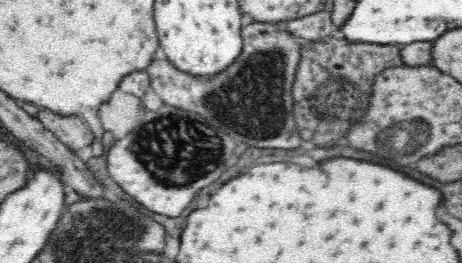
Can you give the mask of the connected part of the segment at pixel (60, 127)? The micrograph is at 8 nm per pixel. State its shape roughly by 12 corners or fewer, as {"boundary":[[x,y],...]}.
{"boundary":[[42,108],[37,119],[73,153],[95,140],[79,117]]}

